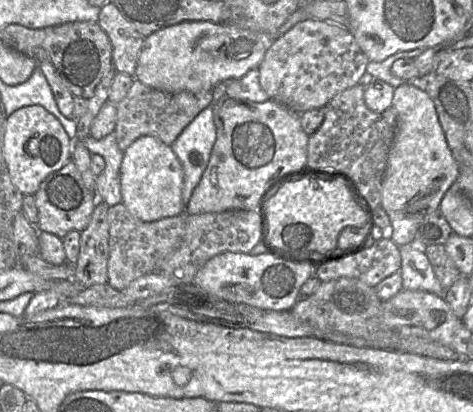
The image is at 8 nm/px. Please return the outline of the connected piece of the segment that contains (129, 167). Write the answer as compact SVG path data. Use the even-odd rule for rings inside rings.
M141 136L124 151L120 166L121 203L134 217L152 222L184 213L182 187L183 168L171 146L153 136Z

